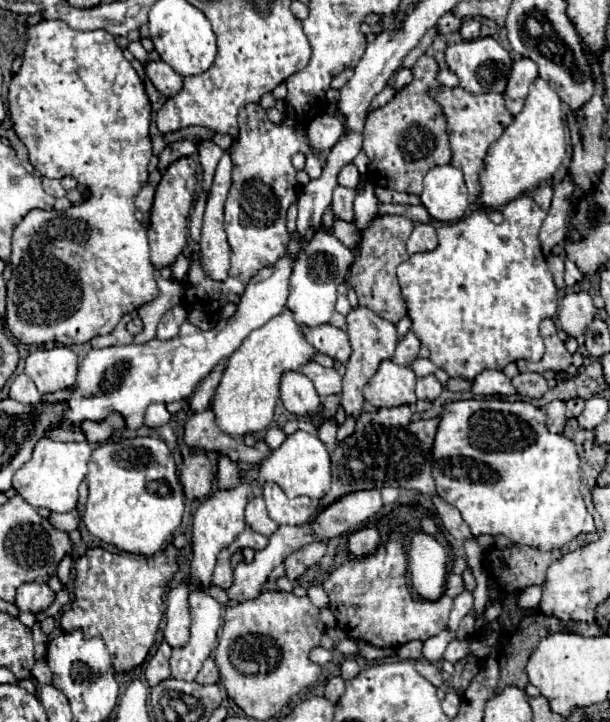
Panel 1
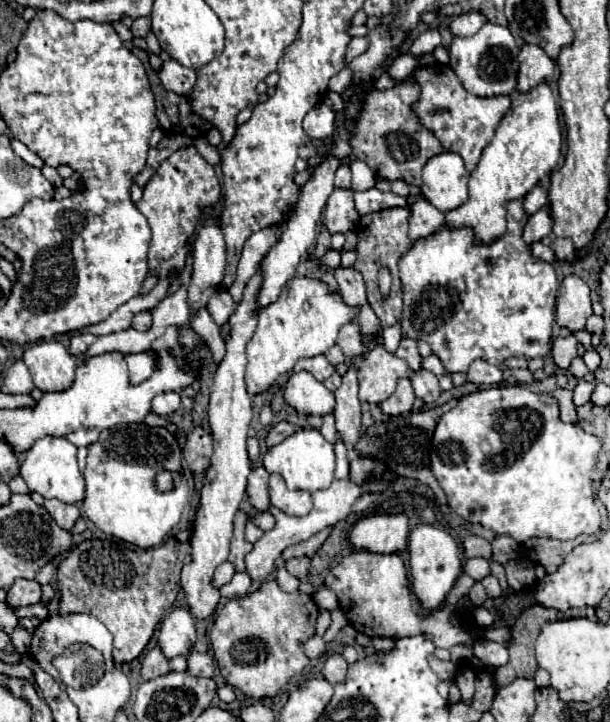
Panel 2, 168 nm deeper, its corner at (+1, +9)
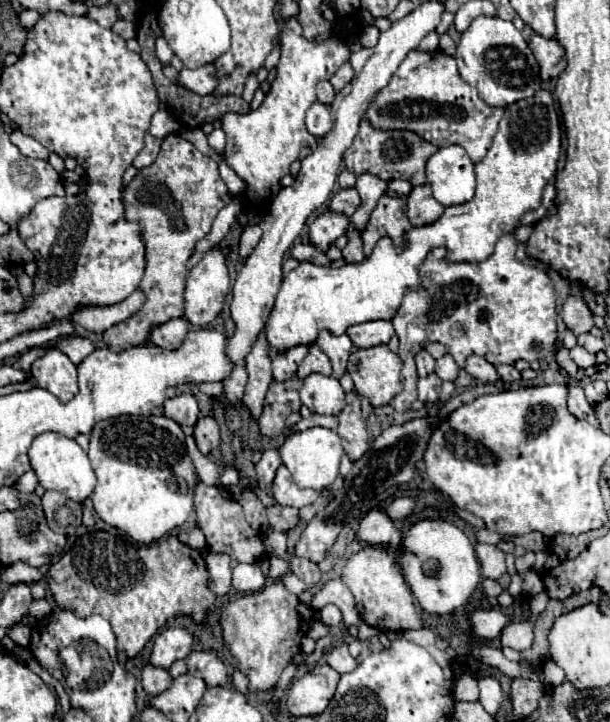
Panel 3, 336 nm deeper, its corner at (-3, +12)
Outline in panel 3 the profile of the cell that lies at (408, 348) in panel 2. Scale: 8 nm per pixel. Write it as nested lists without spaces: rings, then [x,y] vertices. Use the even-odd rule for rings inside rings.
[[[419,350],[419,352],[415,354],[415,364],[417,364],[419,376],[431,374],[433,368],[435,368],[435,360],[433,360],[433,356],[431,356],[427,350]]]

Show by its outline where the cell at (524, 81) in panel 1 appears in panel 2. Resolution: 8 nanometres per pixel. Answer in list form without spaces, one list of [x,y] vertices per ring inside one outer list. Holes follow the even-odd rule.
[[[523,45],[519,51],[519,83],[517,91],[525,93],[531,87],[547,81],[555,75],[557,63],[539,47],[539,45]]]

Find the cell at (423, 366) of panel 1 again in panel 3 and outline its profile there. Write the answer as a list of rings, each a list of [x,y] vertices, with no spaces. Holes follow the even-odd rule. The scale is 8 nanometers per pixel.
[[[445,354],[441,356],[439,360],[435,360],[435,374],[441,378],[441,380],[455,380],[457,378],[457,372],[459,372],[459,366],[455,364],[455,360]]]

